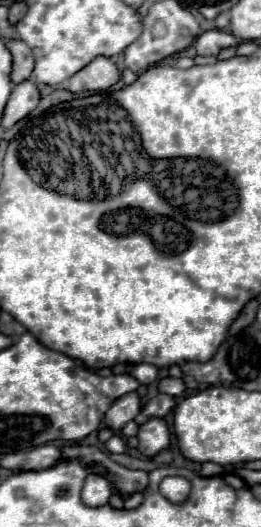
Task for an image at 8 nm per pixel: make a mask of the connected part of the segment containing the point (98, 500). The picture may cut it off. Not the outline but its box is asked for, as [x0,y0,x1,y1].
[82,474,112,506]

